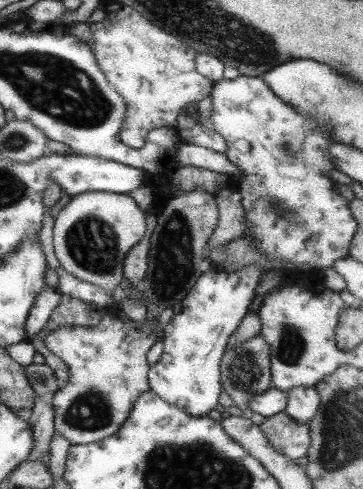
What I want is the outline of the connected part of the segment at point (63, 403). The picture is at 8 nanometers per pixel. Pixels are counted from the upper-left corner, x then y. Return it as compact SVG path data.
M107 307L94 326L65 325L54 328L43 337L44 347L68 367L68 380L54 393L51 401L54 410L53 434L63 437L70 445L82 445L117 433L120 425L129 417L136 399L149 391L146 353L156 341L161 341L152 333L152 325L157 322L158 316L146 317L146 322L142 324L134 322L124 316L118 307Z

